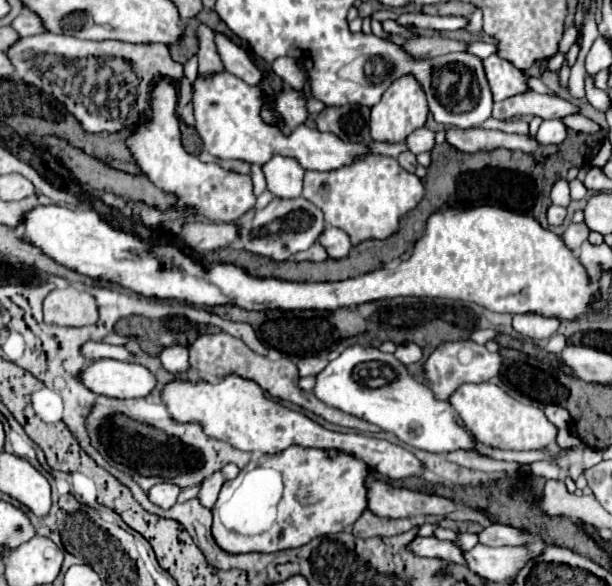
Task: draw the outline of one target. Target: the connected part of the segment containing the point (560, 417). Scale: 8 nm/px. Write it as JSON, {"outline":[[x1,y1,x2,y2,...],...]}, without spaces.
{"outline":[[546,405,544,413,546,413,548,421,552,421,558,429,570,427,570,415,568,415,568,411,564,407,560,407,560,405]]}

